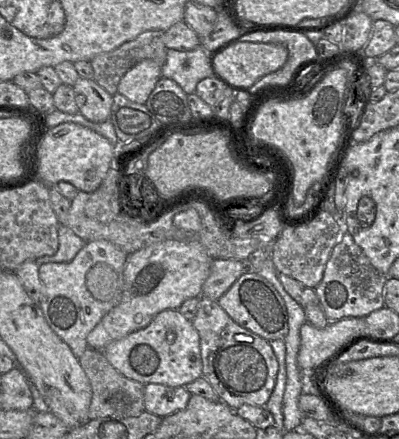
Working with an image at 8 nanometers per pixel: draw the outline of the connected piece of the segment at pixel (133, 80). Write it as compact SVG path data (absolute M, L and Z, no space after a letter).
M145 59L124 74L117 92L132 102L145 104L160 78L161 67L154 61Z

